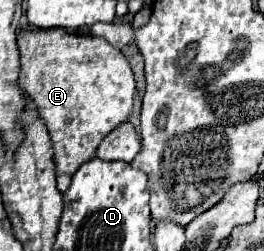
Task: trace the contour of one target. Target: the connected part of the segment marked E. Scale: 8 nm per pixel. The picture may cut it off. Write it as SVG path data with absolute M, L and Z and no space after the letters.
M38 30L18 36L20 50L20 86L34 100L44 118L50 140L54 144L54 162L58 176L58 190L64 194L72 182L74 172L96 156L100 142L132 114L134 104L134 74L124 54L108 40L92 34L68 34L66 30Z

